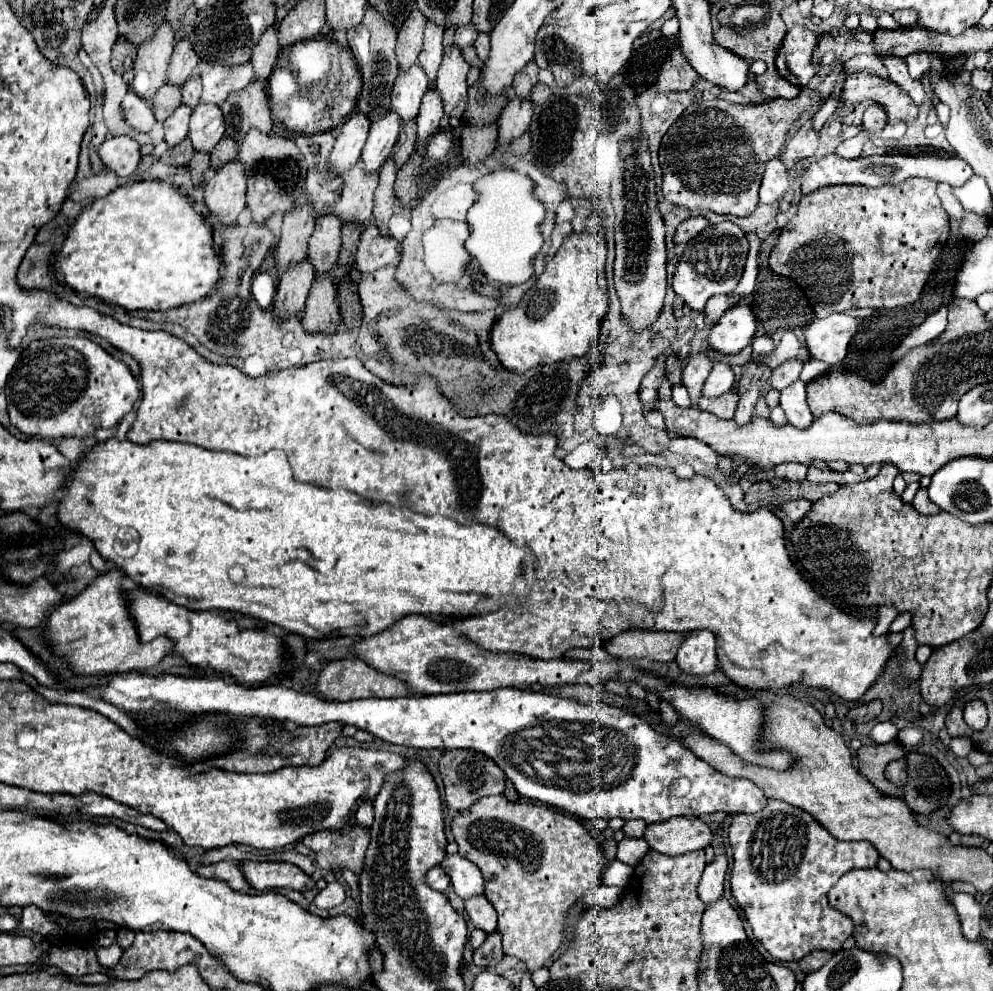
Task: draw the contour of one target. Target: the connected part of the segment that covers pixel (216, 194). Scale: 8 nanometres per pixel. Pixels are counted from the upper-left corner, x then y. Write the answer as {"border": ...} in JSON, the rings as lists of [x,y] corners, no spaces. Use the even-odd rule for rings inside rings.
{"border":[[[233,160],[233,164],[223,164],[223,168],[217,168],[215,176],[207,180],[205,184],[205,204],[211,214],[215,214],[223,224],[235,224],[239,212],[245,208],[245,176],[243,166],[239,160]]]}

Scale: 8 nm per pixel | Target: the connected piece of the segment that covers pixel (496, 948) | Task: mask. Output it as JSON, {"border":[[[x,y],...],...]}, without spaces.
{"border":[[[491,932],[491,936],[485,938],[485,942],[481,944],[481,948],[475,950],[473,954],[473,962],[477,966],[493,966],[503,958],[503,950],[501,950],[501,936],[499,932]]]}

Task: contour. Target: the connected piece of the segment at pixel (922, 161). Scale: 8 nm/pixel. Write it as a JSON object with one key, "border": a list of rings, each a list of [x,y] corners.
{"border":[[[829,154],[817,162],[811,162],[799,172],[801,194],[811,194],[825,186],[837,184],[861,184],[861,186],[895,186],[903,184],[903,180],[923,176],[935,182],[947,182],[953,188],[965,186],[965,182],[973,176],[971,166],[961,158],[941,158],[941,156],[903,156],[903,154],[885,154],[885,156],[867,156],[867,158],[853,158],[845,160],[837,154]]]}

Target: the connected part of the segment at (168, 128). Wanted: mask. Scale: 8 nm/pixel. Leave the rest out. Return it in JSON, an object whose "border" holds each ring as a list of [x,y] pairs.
{"border":[[[181,104],[165,122],[165,142],[171,146],[177,146],[185,136],[187,136],[187,124],[189,124],[189,116],[191,116],[191,108]]]}

